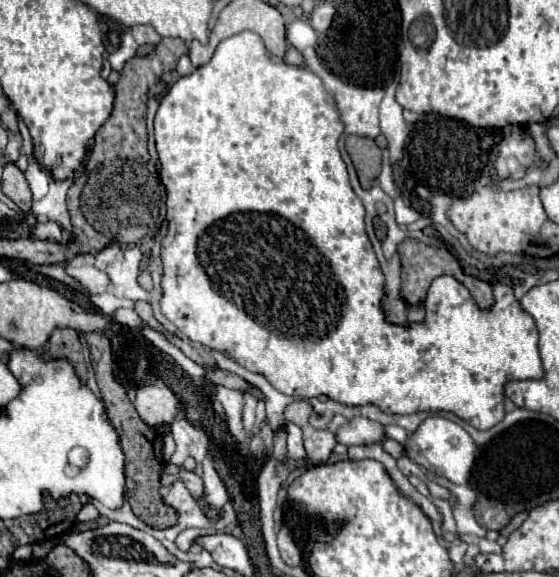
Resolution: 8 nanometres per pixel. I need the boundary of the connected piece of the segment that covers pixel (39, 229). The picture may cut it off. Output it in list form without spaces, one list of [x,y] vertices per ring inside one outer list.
[[[38,222],[32,228],[32,236],[40,238],[40,240],[54,240],[54,242],[62,242],[62,228],[56,222]]]

